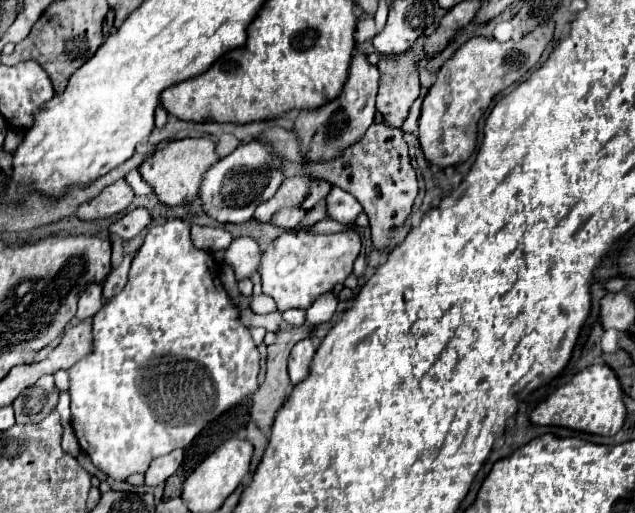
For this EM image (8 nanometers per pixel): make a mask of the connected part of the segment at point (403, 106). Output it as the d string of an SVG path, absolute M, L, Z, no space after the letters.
M409 50L399 56L381 58L377 64L381 74L379 92L377 92L377 110L383 114L385 122L391 126L403 126L411 104L420 94L419 72L416 70L418 60L419 57Z

